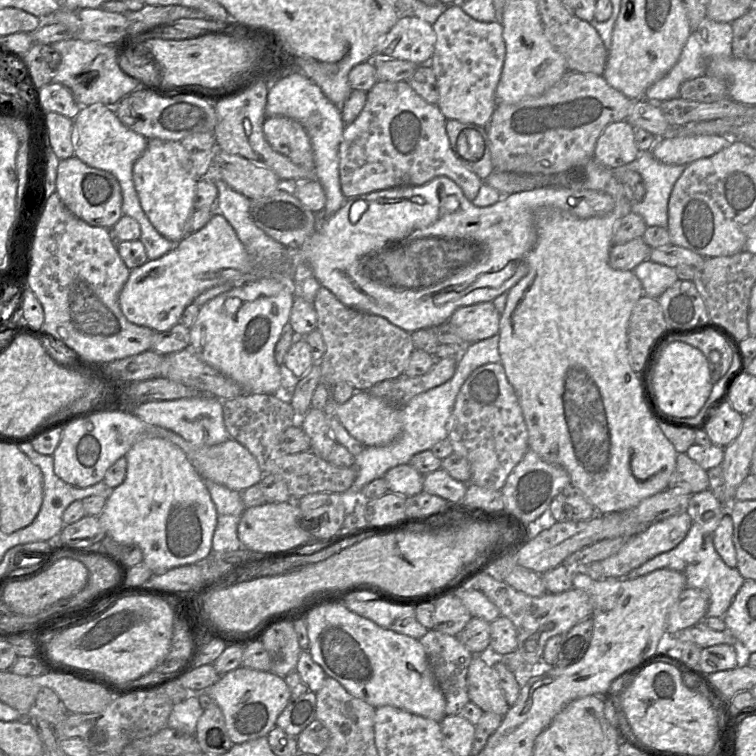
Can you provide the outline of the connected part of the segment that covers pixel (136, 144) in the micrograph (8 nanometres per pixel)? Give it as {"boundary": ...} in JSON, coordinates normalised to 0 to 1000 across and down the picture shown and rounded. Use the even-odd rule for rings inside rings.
{"boundary":[[[135,136],[108,140],[97,157],[95,189],[98,206],[122,222],[142,226],[156,238],[161,255],[161,283],[177,288],[185,298],[185,319],[189,321],[196,344],[214,340],[229,329],[233,321],[216,313],[200,296],[187,275],[175,235],[179,213],[194,194],[196,185],[160,163],[148,142]]]}

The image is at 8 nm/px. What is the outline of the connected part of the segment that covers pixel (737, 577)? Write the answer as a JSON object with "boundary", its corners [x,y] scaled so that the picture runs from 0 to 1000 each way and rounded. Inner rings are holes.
{"boundary":[[[917,692],[907,710],[889,728],[872,733],[836,754],[827,765],[856,761],[869,753],[886,753],[901,757],[907,765],[907,778],[926,779],[937,784],[934,816],[956,816],[972,787],[985,770],[975,750],[959,746],[948,731],[942,706],[934,706],[926,694]]]}

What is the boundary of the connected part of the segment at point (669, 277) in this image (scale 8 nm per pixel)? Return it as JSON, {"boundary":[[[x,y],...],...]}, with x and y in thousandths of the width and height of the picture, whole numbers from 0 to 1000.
{"boundary":[[[858,343],[845,349],[839,357],[851,380],[851,390],[869,396],[896,370],[893,354],[888,354]]]}

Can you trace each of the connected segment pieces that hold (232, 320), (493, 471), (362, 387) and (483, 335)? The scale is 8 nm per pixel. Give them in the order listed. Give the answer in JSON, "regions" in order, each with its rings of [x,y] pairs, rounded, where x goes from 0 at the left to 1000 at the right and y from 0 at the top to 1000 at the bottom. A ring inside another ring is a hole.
{"regions":[[[[348,366],[348,368],[344,368],[344,369],[337,370],[337,372],[327,373],[327,374],[324,374],[321,377],[317,377],[317,378],[313,378],[313,380],[311,380],[311,381],[308,381],[308,382],[298,386],[298,388],[290,389],[290,390],[284,392],[283,394],[280,394],[279,397],[276,397],[275,399],[272,399],[270,403],[267,403],[265,406],[261,419],[259,419],[258,425],[255,426],[254,431],[251,433],[251,460],[271,480],[274,480],[279,485],[282,485],[282,487],[287,488],[288,491],[291,491],[294,495],[299,496],[300,499],[303,499],[303,500],[308,501],[311,505],[313,505],[323,515],[323,517],[325,520],[337,520],[337,521],[365,521],[365,520],[374,520],[376,522],[381,524],[381,529],[382,529],[384,520],[376,520],[376,519],[372,517],[374,497],[373,497],[373,493],[372,493],[372,489],[370,489],[370,484],[364,478],[362,462],[364,462],[365,454],[370,448],[370,446],[374,442],[374,439],[384,434],[384,431],[381,430],[381,425],[382,425],[382,419],[384,419],[384,414],[385,414],[388,396],[389,396],[389,389],[382,385],[382,382],[380,381],[380,378],[376,374],[370,373],[366,369],[356,368],[356,366]]],[[[646,480],[630,487],[616,501],[616,504],[610,511],[606,522],[603,525],[603,530],[601,534],[599,549],[595,560],[595,573],[593,579],[598,587],[601,599],[612,603],[616,606],[623,615],[623,638],[632,643],[644,646],[647,648],[663,648],[669,638],[672,628],[676,626],[679,619],[688,611],[698,593],[698,570],[693,557],[690,541],[683,522],[683,519],[672,500],[669,497],[669,492],[663,480]]],[[[427,378],[419,384],[414,405],[419,415],[418,435],[425,440],[431,460],[422,478],[425,507],[439,513],[455,504],[471,517],[485,517],[500,505],[533,496],[544,467],[549,463],[540,439],[505,418],[456,405]]],[[[651,398],[636,399],[603,409],[593,427],[616,455],[623,455],[659,442],[661,419]]]]}

